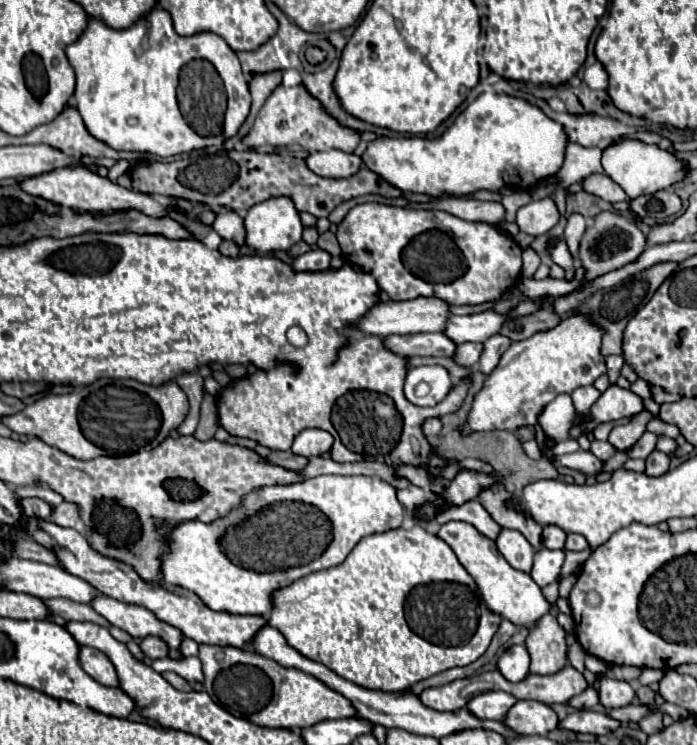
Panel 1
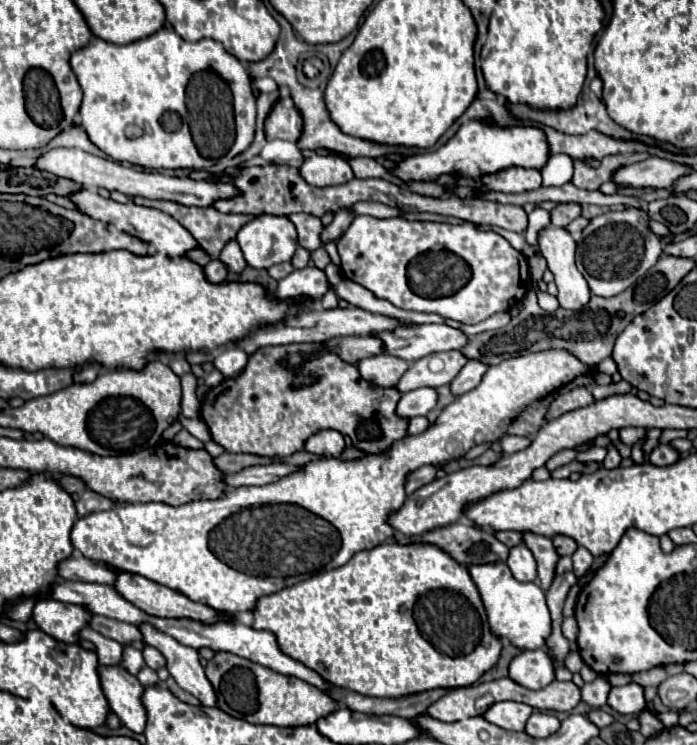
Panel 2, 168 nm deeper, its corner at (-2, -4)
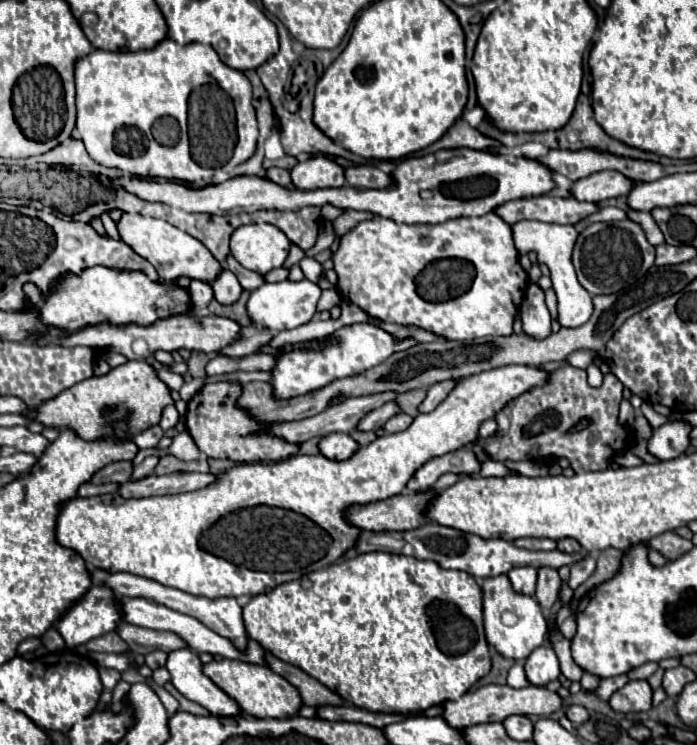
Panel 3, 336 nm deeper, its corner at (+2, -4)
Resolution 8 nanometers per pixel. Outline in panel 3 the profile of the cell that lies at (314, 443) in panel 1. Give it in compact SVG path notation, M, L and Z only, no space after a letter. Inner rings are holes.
M333 433L333 435L325 435L319 443L319 449L321 453L327 457L327 459L333 459L333 461L345 461L349 459L361 445L351 437L351 435L345 435L345 433Z

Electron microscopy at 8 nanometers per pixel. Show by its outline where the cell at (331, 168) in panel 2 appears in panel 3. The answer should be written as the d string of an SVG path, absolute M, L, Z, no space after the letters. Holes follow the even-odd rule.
M319 155L315 159L297 163L291 169L291 183L297 189L305 189L305 191L321 189L321 187L343 187L345 175L343 175L343 167Z

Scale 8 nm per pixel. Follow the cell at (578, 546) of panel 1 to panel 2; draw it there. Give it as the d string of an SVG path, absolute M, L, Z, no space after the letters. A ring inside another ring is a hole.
M577 547L577 551L571 555L571 559L573 559L573 571L577 577L581 577L589 569L589 565L593 565L593 557L585 547Z

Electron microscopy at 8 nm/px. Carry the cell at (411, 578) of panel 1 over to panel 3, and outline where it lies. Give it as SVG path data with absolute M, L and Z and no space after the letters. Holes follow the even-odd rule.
M385 551L363 553L297 581L255 595L243 607L249 639L281 661L315 677L349 705L371 713L415 713L461 697L491 669L483 631L483 591L465 571L441 569L433 561Z

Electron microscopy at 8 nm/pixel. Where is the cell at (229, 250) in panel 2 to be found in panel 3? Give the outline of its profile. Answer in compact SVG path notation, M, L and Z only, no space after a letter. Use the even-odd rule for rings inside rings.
M225 269L211 287L213 287L215 299L221 305L233 305L241 297L241 291L243 291L239 281L237 281L237 277L229 269Z

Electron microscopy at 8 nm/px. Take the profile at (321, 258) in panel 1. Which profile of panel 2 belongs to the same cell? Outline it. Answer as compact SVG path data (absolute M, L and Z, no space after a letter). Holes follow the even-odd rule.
M305 267L305 269L295 269L285 279L281 279L275 289L275 297L293 299L297 303L301 299L317 301L327 293L327 289L329 289L329 281L325 271L317 267Z

